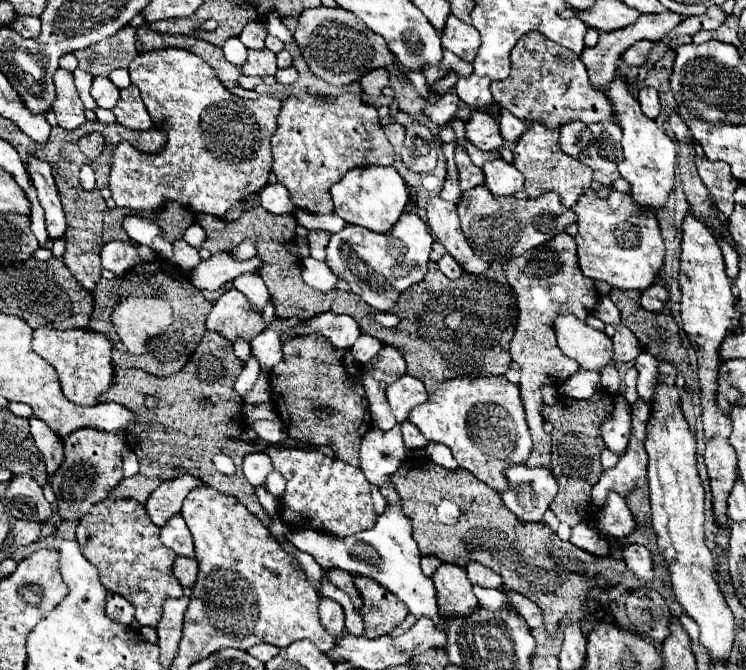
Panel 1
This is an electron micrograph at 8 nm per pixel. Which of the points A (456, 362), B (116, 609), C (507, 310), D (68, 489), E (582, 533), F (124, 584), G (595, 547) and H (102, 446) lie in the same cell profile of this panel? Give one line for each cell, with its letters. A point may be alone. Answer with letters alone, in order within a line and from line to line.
A C
B
D H
E G
F

